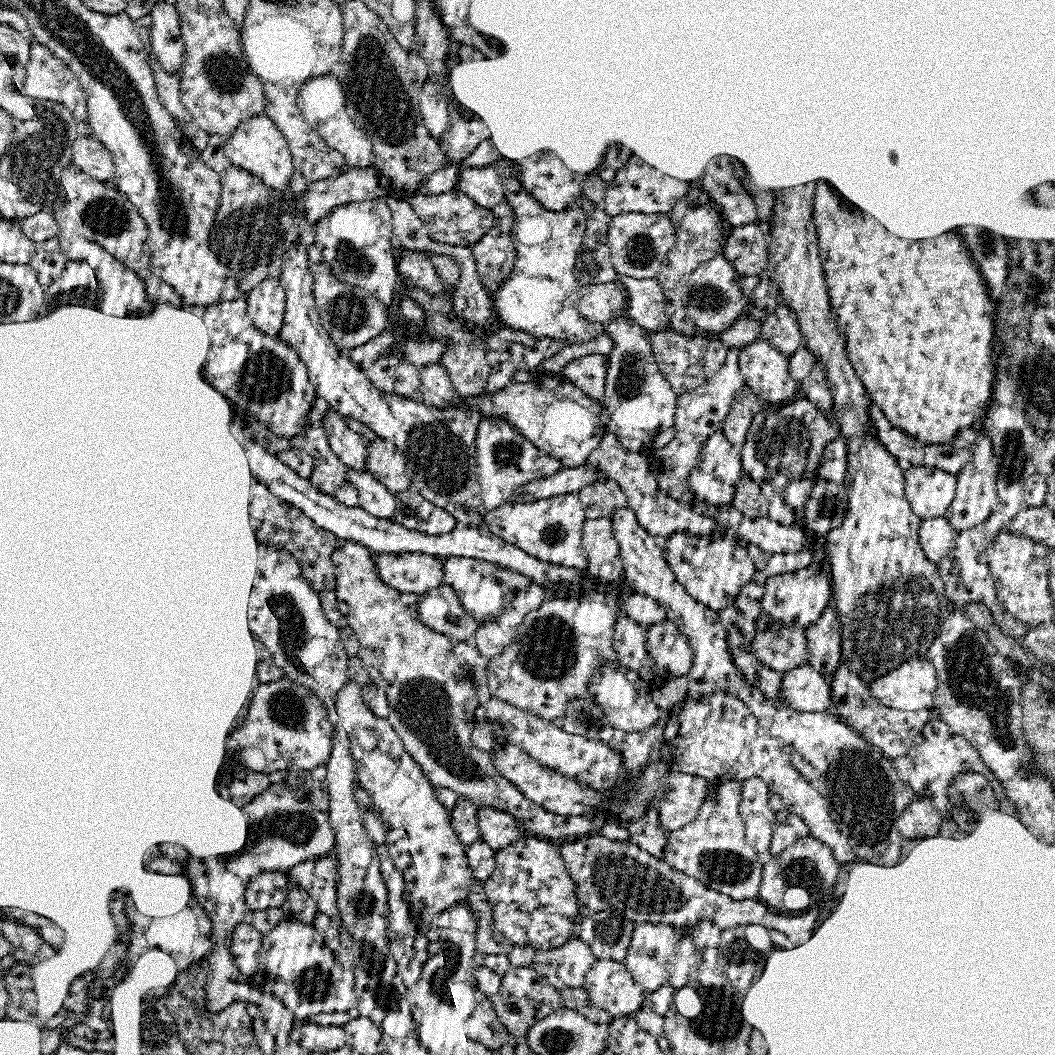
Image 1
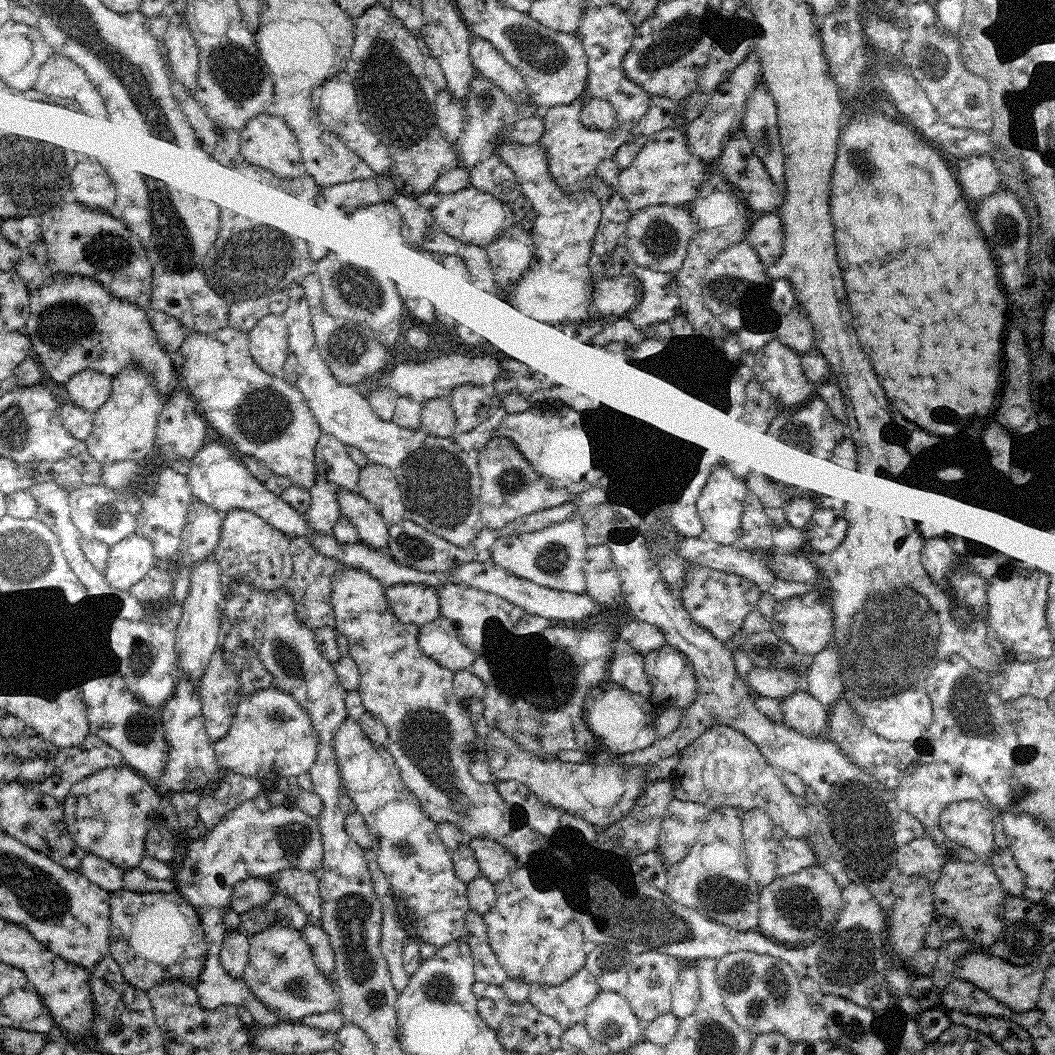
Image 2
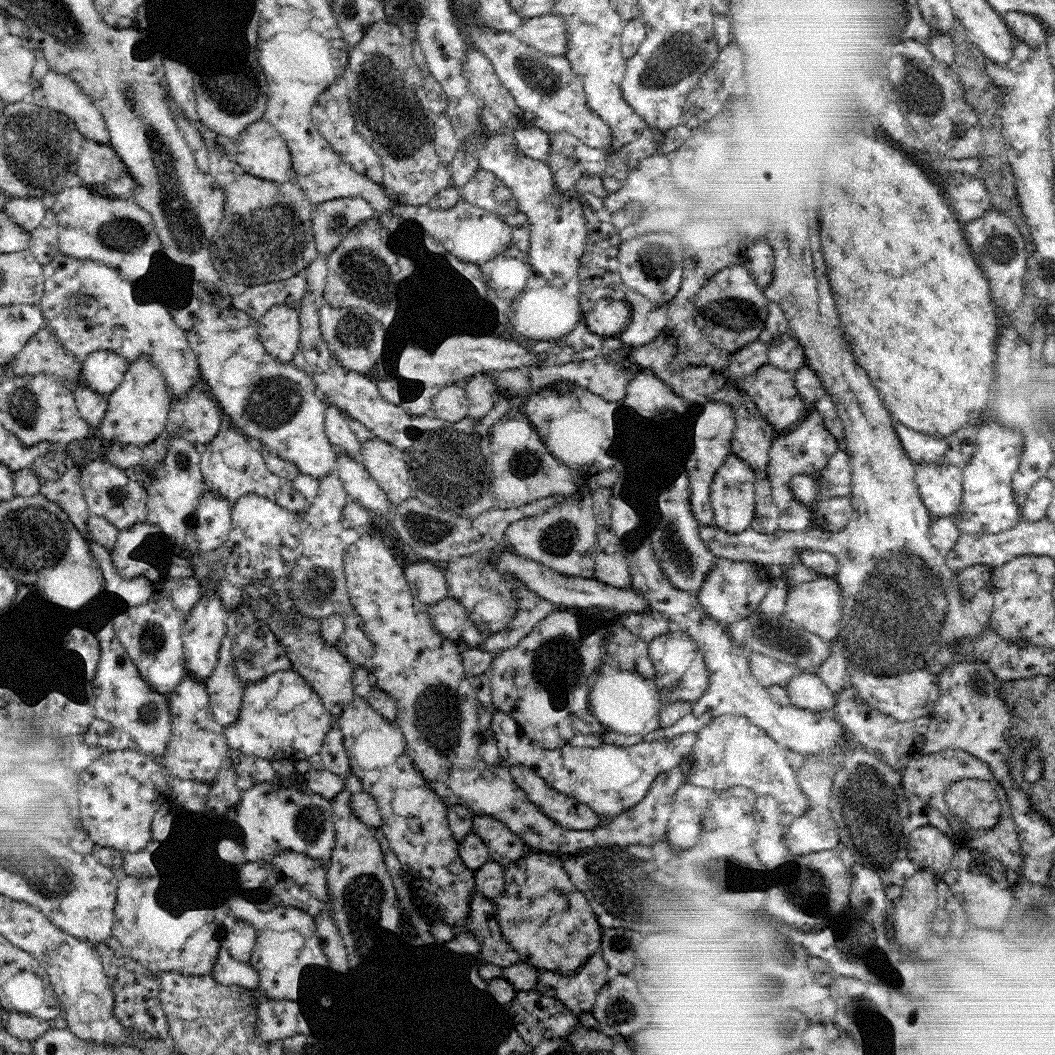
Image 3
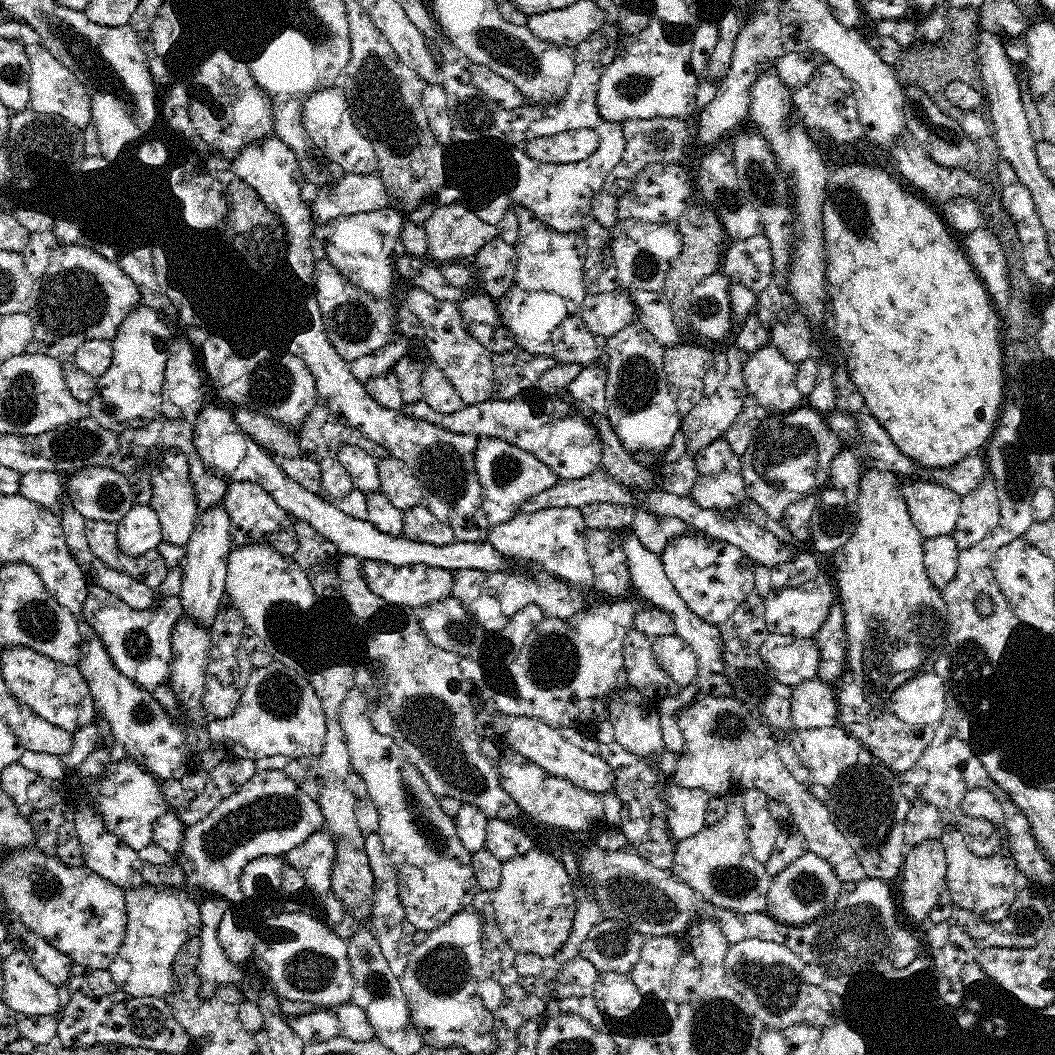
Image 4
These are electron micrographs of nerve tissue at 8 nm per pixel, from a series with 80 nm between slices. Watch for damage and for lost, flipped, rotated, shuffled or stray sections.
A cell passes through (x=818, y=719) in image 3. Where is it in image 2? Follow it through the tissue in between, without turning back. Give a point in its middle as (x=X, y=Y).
(x=862, y=826)

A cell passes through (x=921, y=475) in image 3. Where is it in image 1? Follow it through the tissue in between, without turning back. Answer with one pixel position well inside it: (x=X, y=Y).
(x=931, y=492)

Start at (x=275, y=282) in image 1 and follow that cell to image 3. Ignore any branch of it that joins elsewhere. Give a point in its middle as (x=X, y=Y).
(x=279, y=331)

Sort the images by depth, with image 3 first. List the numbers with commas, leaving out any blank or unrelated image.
3, 2, 1, 4

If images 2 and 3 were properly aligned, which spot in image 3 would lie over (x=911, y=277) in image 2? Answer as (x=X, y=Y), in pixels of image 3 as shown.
(x=903, y=296)

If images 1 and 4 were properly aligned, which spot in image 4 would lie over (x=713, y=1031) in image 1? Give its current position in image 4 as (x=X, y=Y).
(x=719, y=1044)

